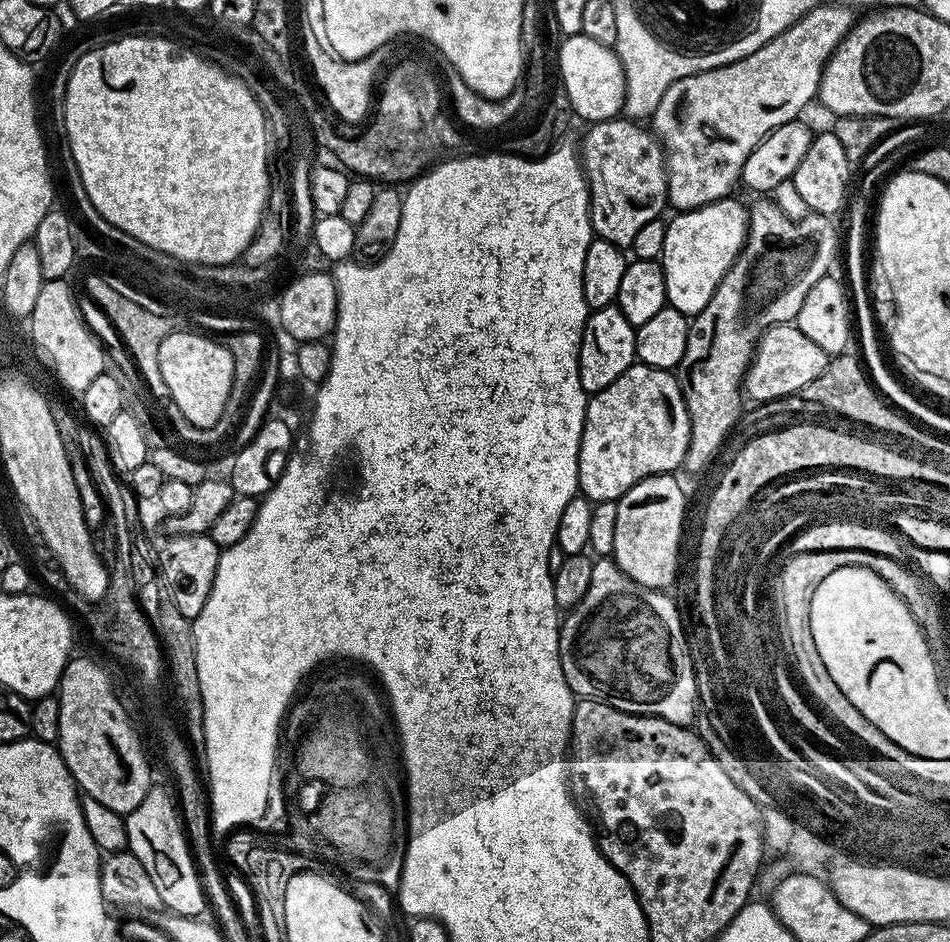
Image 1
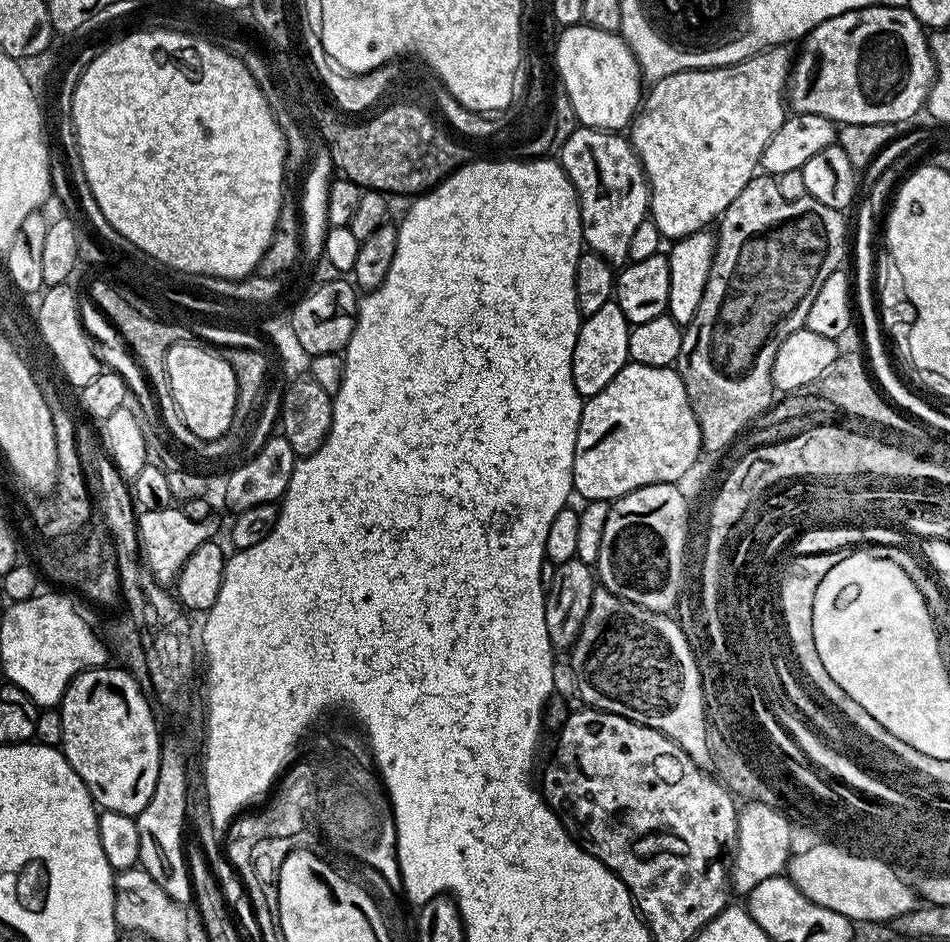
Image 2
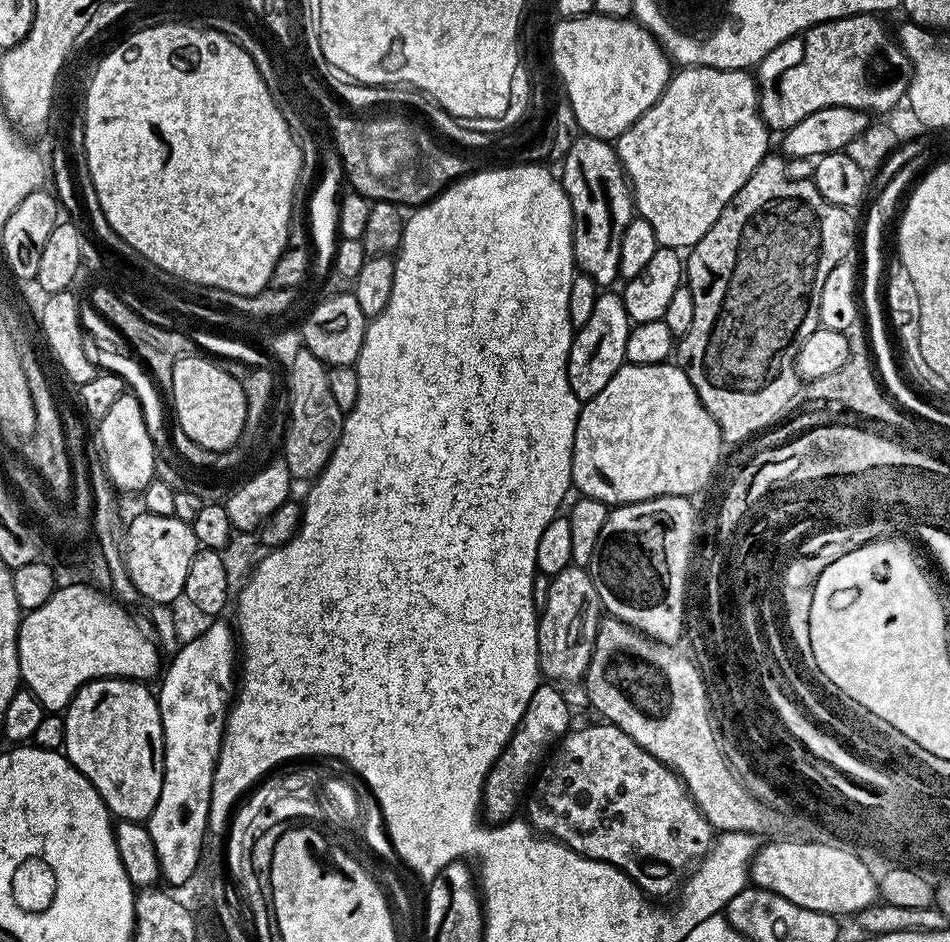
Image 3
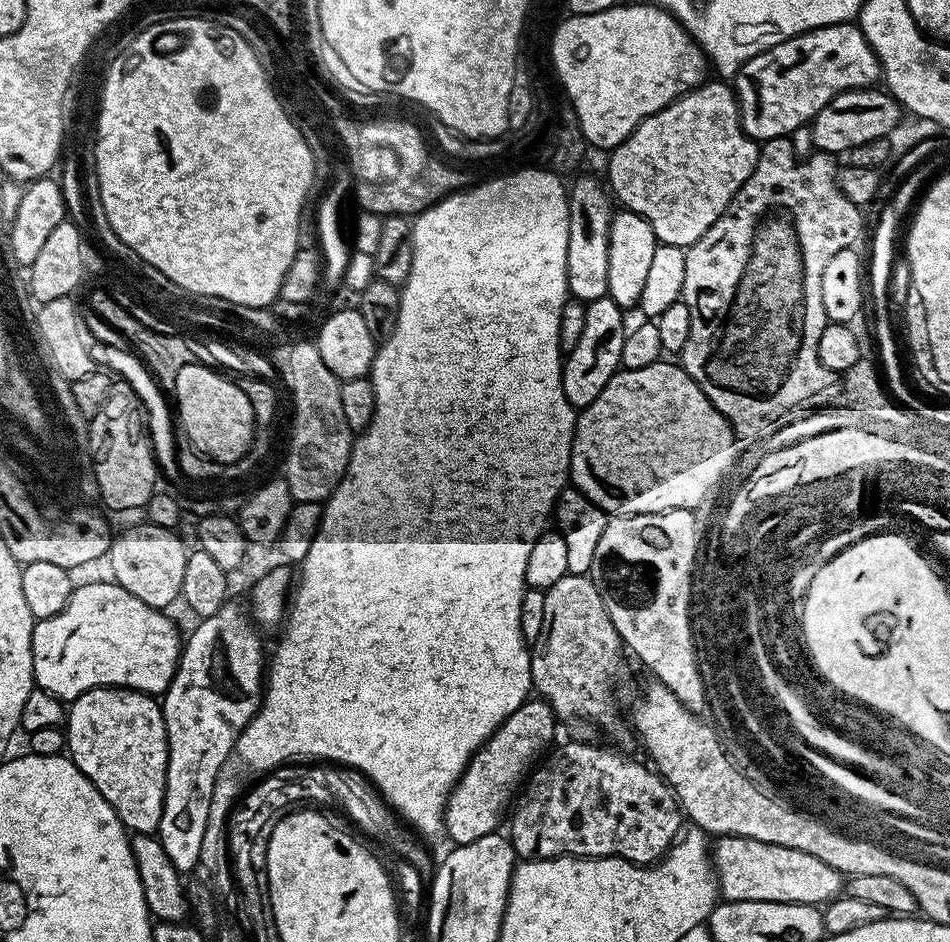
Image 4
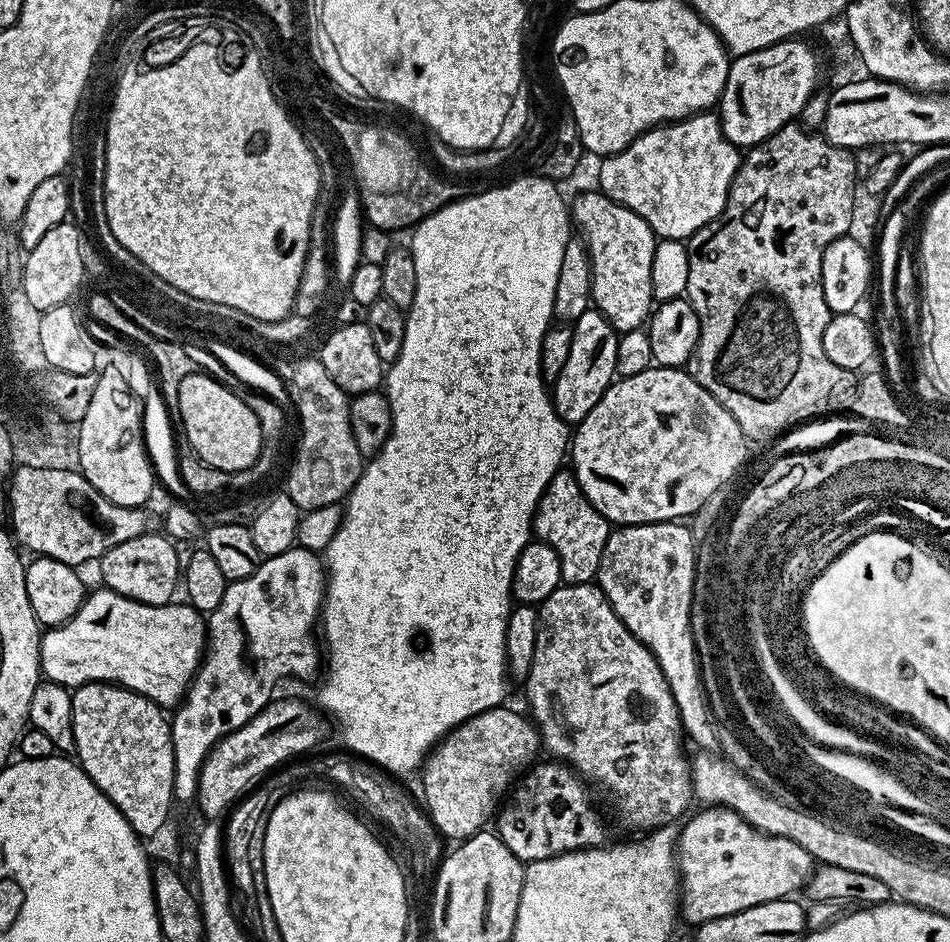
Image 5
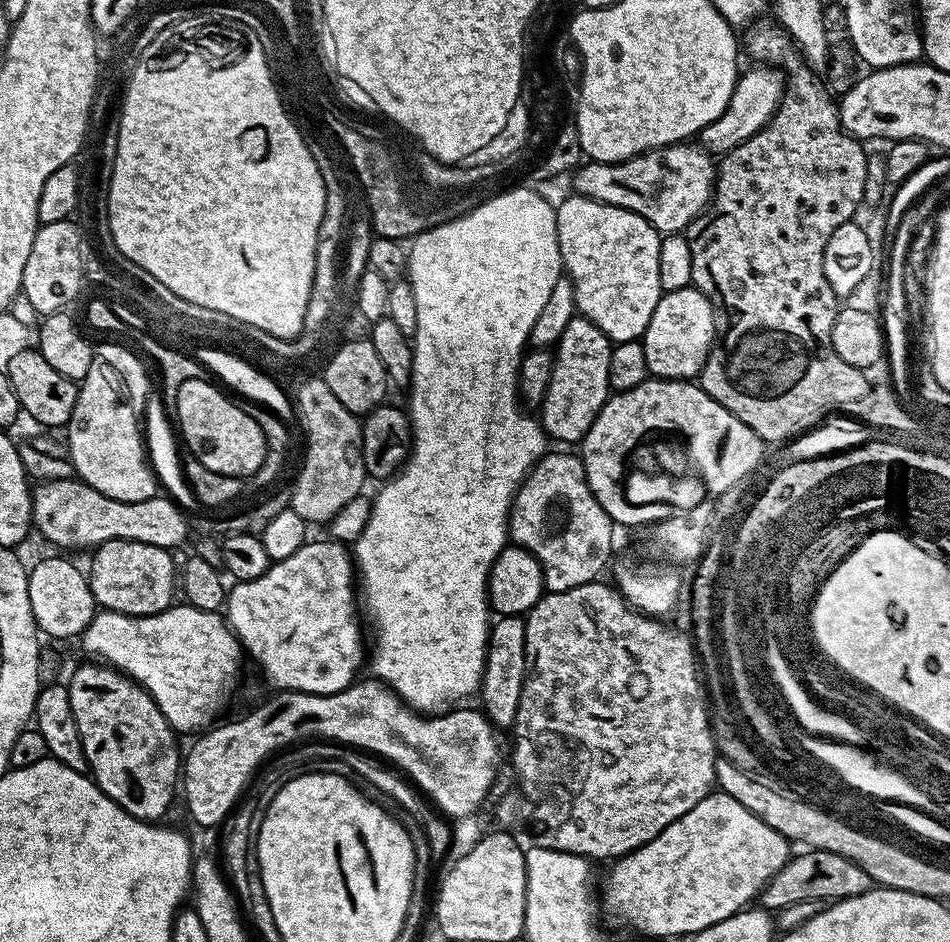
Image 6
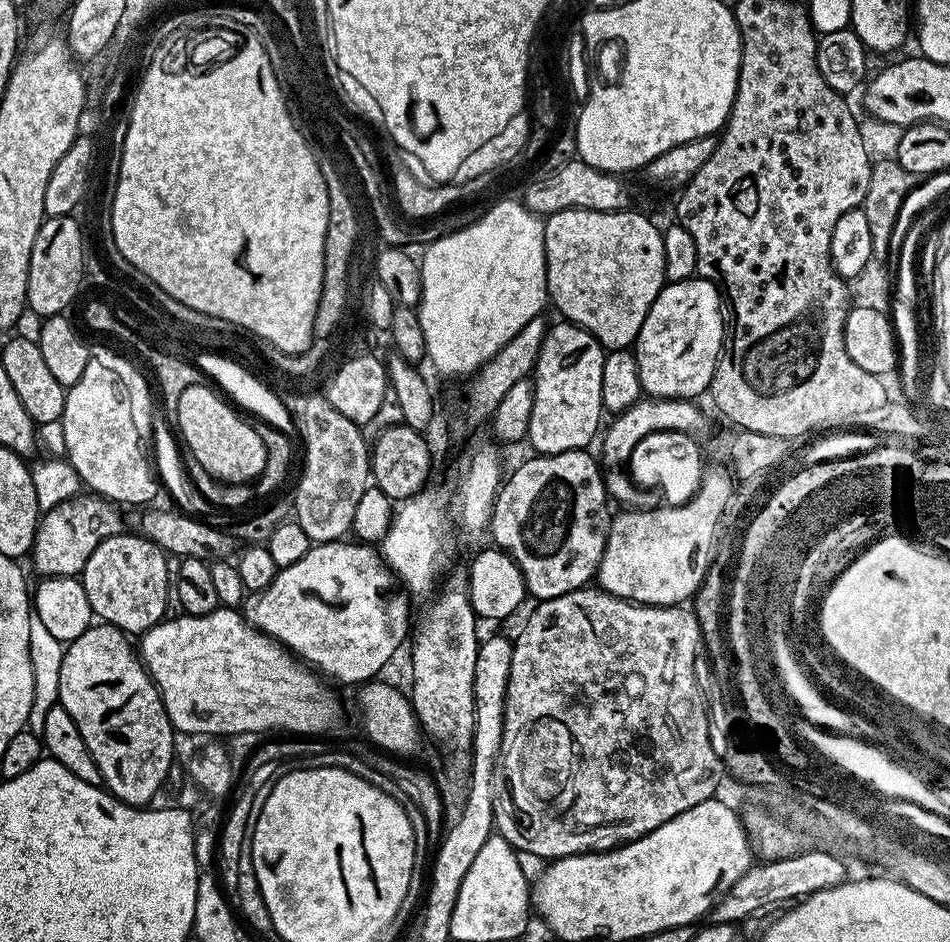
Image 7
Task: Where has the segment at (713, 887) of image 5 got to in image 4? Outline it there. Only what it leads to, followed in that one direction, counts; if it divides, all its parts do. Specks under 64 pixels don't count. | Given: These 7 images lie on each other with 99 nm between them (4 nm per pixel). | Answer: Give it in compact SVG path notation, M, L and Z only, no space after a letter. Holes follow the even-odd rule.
M721 836L710 855L718 877L718 892L724 900L824 906L842 892L841 873L826 866L826 862L818 862L814 854L802 854L802 850L790 850L745 836Z

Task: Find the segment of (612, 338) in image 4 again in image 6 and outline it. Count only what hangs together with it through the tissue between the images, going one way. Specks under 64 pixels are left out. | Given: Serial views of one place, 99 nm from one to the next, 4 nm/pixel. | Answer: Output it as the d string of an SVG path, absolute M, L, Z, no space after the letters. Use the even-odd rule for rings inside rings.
M579 314L572 319L570 326L566 326L566 330L562 330L562 338L554 346L554 370L550 386L538 412L540 425L553 441L561 440L564 443L561 445L572 446L583 440L598 410L608 401L612 345L612 341L602 334L602 330L598 330L598 326L594 326L594 322Z

